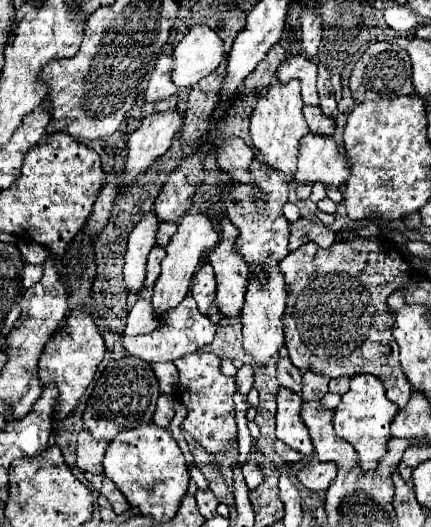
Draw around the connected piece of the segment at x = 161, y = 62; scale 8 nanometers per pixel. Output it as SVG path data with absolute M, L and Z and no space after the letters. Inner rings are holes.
M161 54L157 58L157 66L155 66L149 86L145 90L147 102L157 102L157 100L169 98L177 92L177 86L171 82L171 70L173 70L173 54Z

